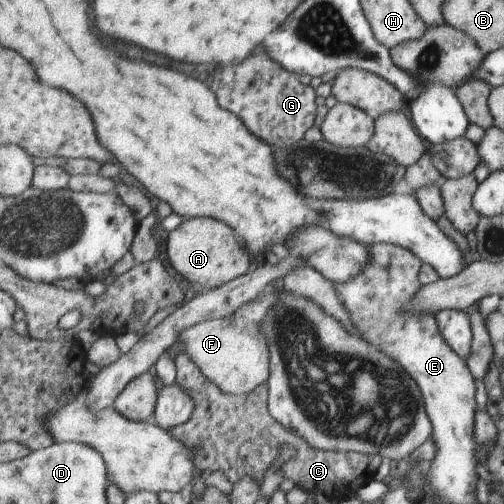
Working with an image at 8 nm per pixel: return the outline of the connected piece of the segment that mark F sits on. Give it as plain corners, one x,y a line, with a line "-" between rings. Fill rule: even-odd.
269,288
230,317
194,325
179,337
186,344
186,353
220,390
228,394
247,395
270,381
270,347
260,327
277,303
278,292
277,288

